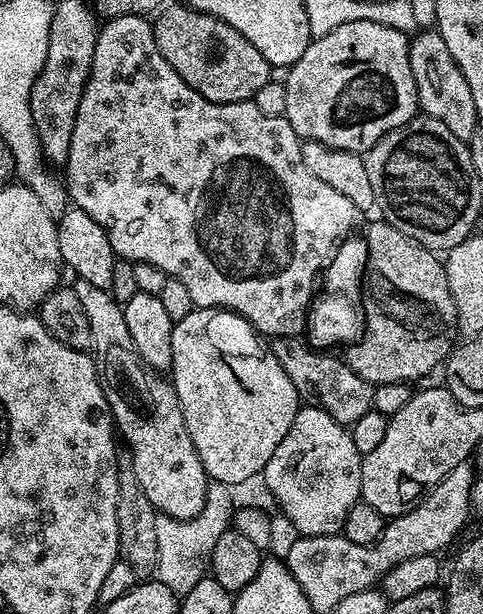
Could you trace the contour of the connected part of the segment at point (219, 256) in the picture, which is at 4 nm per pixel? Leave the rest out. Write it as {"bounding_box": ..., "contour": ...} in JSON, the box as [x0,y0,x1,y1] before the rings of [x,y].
{"bounding_box":[63,16,363,337],"contour":[[[114,16],[106,19],[104,23],[100,25],[97,34],[95,58],[91,58],[91,74],[89,75],[87,86],[83,90],[83,98],[79,102],[79,110],[75,114],[75,130],[71,130],[71,150],[67,154],[63,165],[63,171],[65,171],[63,187],[68,195],[68,203],[72,205],[72,207],[83,210],[87,214],[91,214],[91,218],[95,218],[95,222],[99,222],[99,226],[103,226],[103,230],[107,234],[107,238],[113,247],[114,256],[123,260],[131,260],[134,264],[153,264],[159,270],[165,272],[168,279],[183,282],[183,286],[187,286],[187,291],[191,294],[191,298],[197,308],[224,308],[230,312],[237,312],[241,317],[249,321],[262,337],[300,337],[302,333],[306,331],[307,309],[315,296],[313,283],[315,283],[316,280],[318,283],[325,265],[331,262],[331,258],[339,250],[339,246],[342,242],[349,239],[350,236],[354,235],[354,233],[362,227],[361,220],[363,220],[363,213],[359,210],[359,206],[355,206],[355,202],[350,202],[344,194],[338,194],[332,186],[327,186],[327,182],[322,182],[321,179],[315,178],[315,174],[311,174],[311,170],[307,170],[307,166],[303,166],[303,154],[301,153],[302,143],[301,137],[295,134],[295,130],[291,126],[289,120],[286,120],[284,116],[263,114],[263,110],[259,110],[259,106],[253,100],[231,102],[230,104],[216,104],[207,98],[203,98],[195,90],[191,90],[191,86],[187,86],[187,82],[183,82],[183,78],[179,78],[179,74],[175,74],[175,70],[171,70],[171,62],[167,62],[167,58],[163,58],[163,54],[159,54],[159,46],[155,42],[155,34],[153,33],[153,24],[150,23],[146,17]]]}

